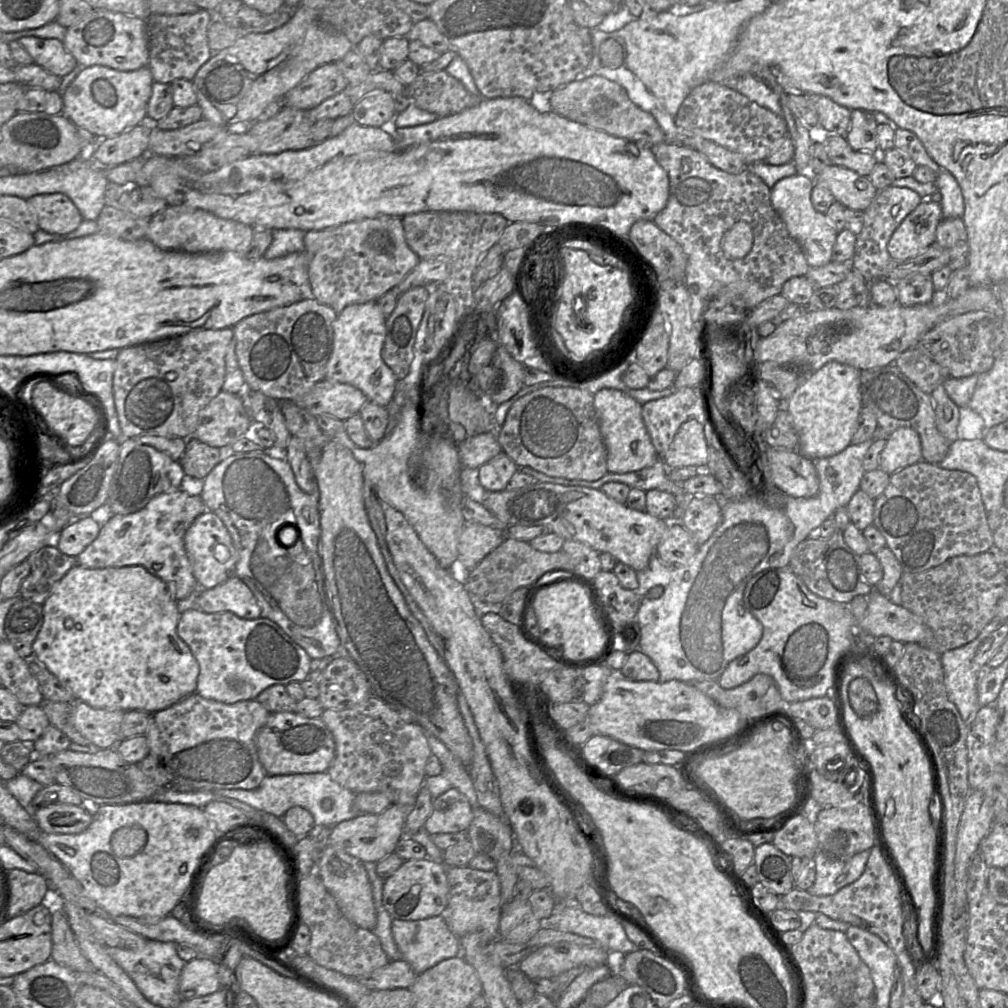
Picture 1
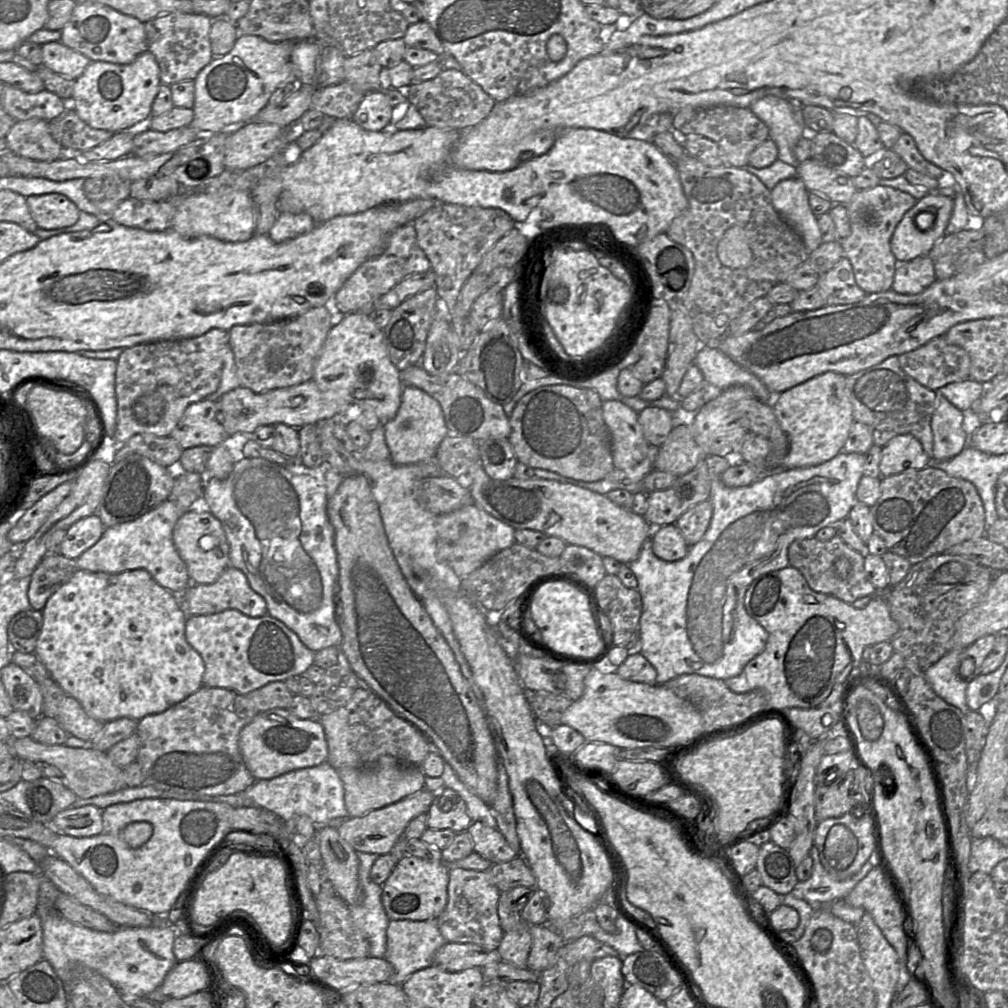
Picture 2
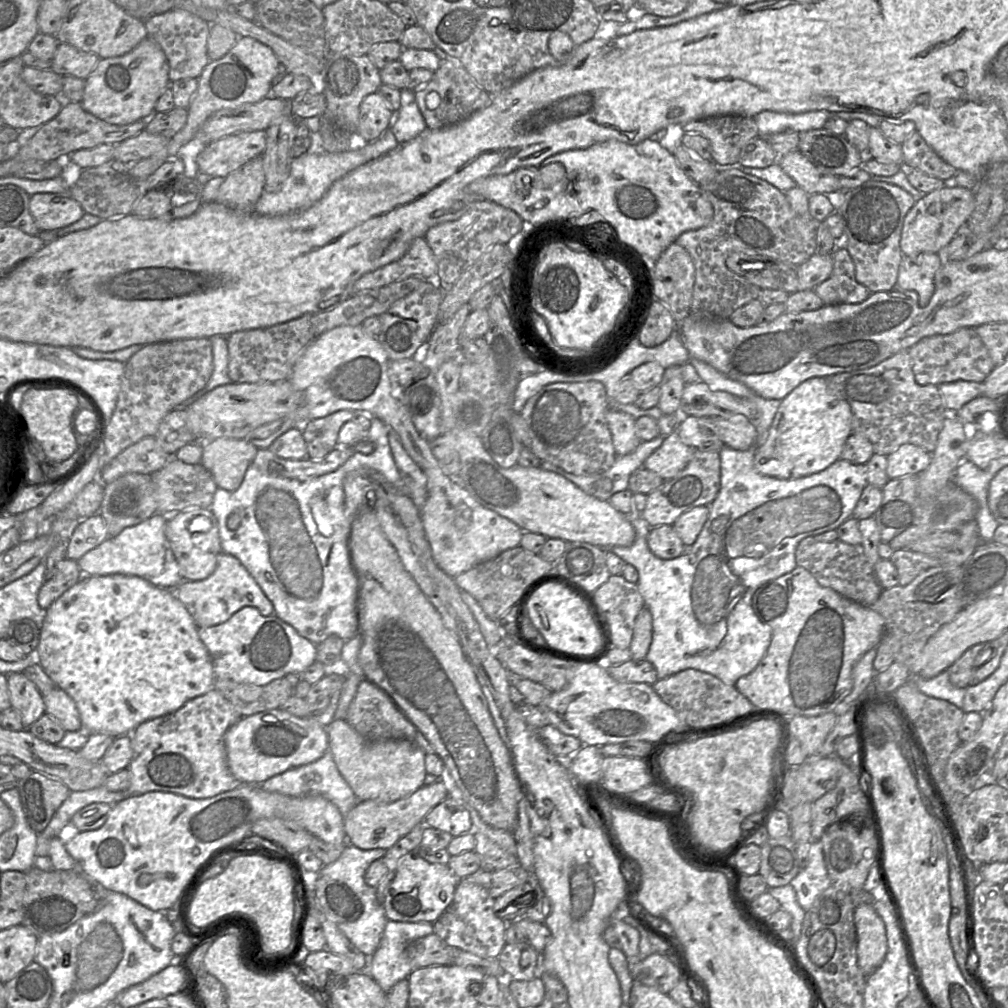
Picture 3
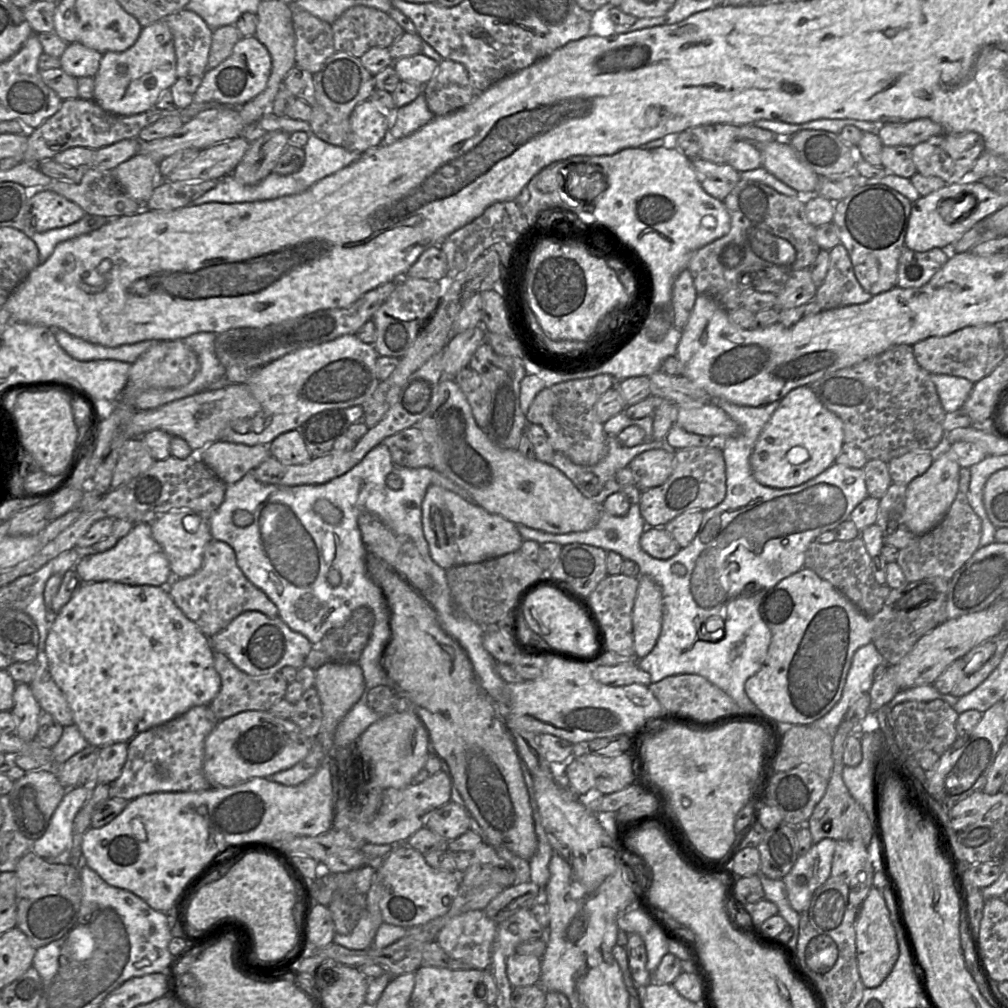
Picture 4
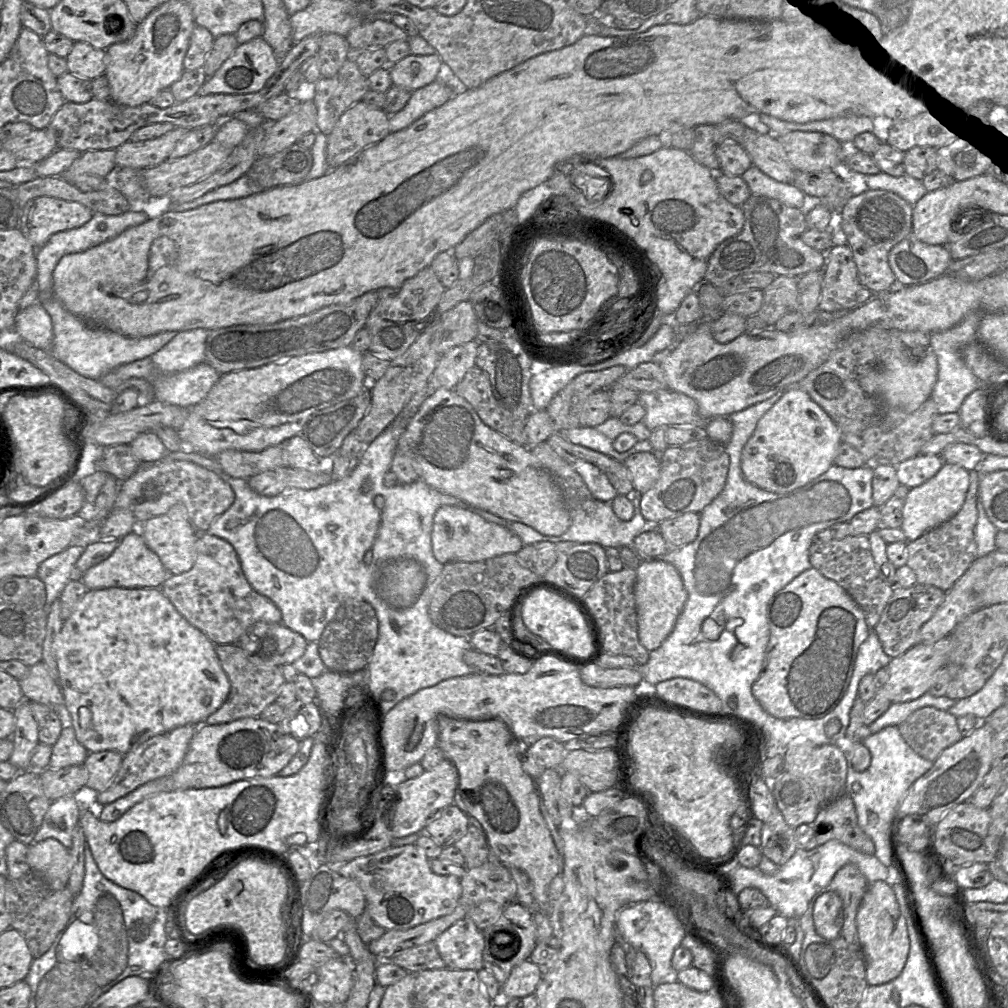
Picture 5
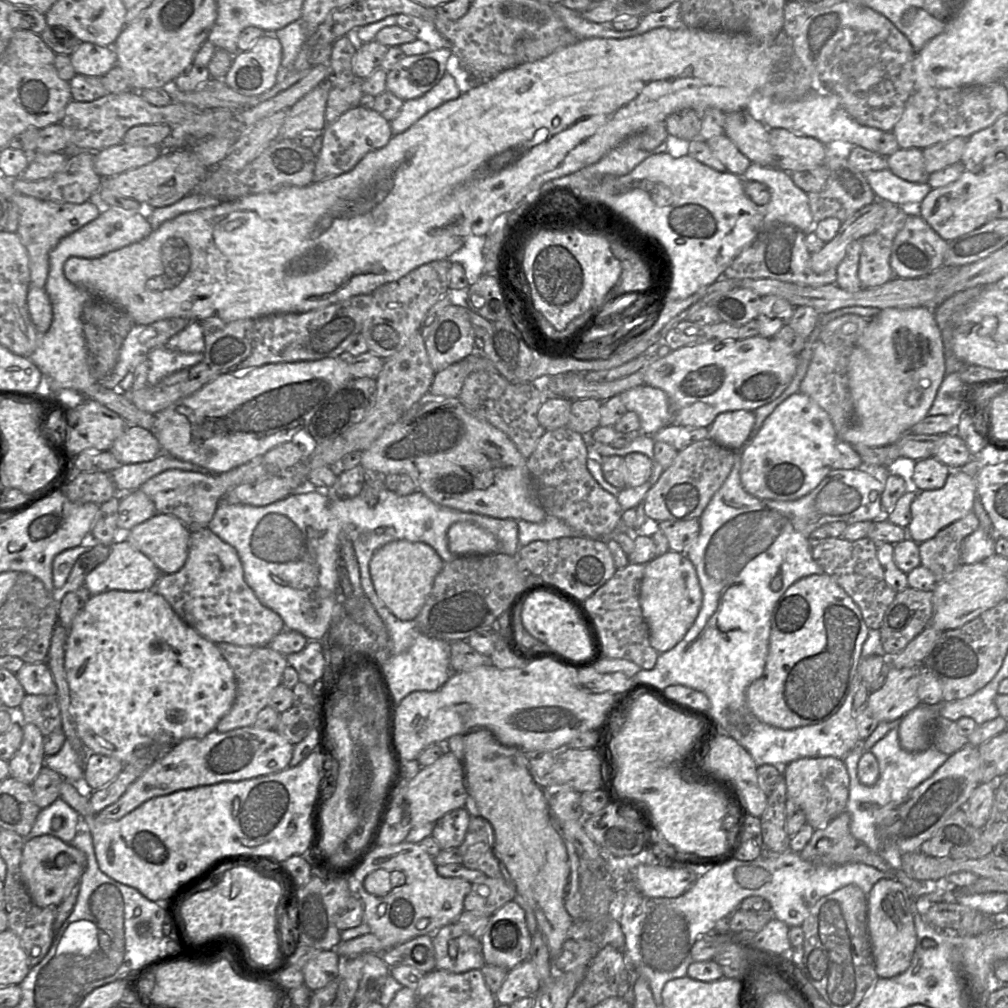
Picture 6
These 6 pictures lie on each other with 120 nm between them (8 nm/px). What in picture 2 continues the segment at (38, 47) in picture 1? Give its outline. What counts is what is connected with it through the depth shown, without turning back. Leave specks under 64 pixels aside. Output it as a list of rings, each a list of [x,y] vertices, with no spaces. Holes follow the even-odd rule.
[[[60,41],[42,44],[41,50],[42,66],[73,80],[80,77],[92,62],[86,56],[65,46]]]

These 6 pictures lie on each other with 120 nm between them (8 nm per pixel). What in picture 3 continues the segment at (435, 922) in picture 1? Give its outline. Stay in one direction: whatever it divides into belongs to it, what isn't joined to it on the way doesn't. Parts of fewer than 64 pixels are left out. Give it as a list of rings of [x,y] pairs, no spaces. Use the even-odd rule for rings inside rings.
[[[387,920],[380,943],[369,958],[367,973],[384,992],[389,992],[413,971],[406,955],[408,944],[430,934],[433,934],[433,923]]]

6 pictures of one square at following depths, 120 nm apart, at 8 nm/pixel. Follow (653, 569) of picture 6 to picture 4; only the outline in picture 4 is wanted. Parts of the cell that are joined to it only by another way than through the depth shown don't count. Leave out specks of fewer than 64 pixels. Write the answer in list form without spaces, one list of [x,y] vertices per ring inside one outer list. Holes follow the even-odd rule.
[[[649,576],[638,577],[638,589],[632,611],[635,658],[648,655],[659,638],[663,601],[660,586]]]

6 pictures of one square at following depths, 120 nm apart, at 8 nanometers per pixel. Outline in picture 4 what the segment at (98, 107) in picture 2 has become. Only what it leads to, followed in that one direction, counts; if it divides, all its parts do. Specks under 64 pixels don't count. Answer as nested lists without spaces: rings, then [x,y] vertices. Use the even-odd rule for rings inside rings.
[[[164,20],[143,27],[137,41],[123,52],[106,52],[93,77],[94,102],[104,110],[123,116],[143,113],[155,107],[161,94],[178,79],[171,30]]]

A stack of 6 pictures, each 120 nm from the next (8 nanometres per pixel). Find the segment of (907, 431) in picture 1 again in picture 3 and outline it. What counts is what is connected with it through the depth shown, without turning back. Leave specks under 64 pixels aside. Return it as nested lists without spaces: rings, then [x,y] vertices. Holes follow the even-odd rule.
[[[902,444],[886,456],[886,475],[889,479],[918,475],[930,465],[931,453],[914,444]]]

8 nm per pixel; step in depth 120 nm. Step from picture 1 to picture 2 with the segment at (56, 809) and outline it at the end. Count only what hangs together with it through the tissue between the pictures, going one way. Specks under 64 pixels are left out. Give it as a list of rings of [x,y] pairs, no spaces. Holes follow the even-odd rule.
[[[93,805],[67,808],[58,813],[50,825],[58,832],[73,837],[91,837],[103,829],[102,809]]]

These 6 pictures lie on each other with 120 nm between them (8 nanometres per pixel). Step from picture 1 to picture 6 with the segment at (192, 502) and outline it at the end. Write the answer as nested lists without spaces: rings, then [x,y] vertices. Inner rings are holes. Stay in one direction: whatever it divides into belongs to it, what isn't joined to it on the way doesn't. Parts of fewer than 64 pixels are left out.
[[[125,539],[111,544],[108,558],[86,576],[84,586],[91,595],[112,590],[137,592],[153,589],[161,575],[157,566]]]

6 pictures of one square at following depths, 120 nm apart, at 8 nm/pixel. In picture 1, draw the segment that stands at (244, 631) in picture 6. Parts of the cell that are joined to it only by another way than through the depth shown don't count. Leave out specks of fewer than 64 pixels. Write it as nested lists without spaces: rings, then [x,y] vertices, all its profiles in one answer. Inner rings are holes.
[[[236,575],[211,589],[200,588],[196,606],[194,609],[205,613],[232,612],[243,619],[261,617],[261,607],[254,594]]]

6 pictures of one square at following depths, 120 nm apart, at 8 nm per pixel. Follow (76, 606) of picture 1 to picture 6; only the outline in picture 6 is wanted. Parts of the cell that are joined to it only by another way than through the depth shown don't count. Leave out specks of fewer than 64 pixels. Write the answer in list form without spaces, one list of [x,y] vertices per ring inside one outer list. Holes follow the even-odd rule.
[[[112,590],[92,595],[73,620],[65,642],[64,667],[70,689],[70,711],[76,730],[89,753],[114,757],[124,764],[142,758],[163,757],[178,742],[189,738],[203,738],[214,731],[218,722],[230,711],[236,698],[236,679],[233,669],[222,656],[217,645],[184,622],[166,599],[153,590]]]

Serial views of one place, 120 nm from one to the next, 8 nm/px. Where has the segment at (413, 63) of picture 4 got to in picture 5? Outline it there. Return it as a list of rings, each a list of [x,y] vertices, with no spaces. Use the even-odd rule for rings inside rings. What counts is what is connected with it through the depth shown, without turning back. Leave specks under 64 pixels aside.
[[[410,54],[395,64],[389,65],[392,85],[415,91],[441,76],[442,60],[434,55]]]

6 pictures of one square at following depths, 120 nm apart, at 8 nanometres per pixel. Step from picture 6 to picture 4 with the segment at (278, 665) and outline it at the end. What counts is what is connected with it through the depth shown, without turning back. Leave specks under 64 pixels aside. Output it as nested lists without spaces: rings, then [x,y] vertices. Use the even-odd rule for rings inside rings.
[[[215,651],[214,667],[221,678],[221,687],[209,705],[219,721],[244,711],[268,711],[284,698],[288,682],[280,671],[262,676],[250,676],[238,669],[226,655]]]

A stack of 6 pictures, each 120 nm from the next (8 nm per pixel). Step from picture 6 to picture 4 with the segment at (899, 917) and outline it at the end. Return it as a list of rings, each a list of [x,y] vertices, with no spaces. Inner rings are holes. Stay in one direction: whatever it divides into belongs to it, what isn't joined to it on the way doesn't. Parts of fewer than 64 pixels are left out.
[[[871,887],[855,920],[857,963],[865,988],[878,987],[889,975],[899,956],[896,931],[881,891]]]

